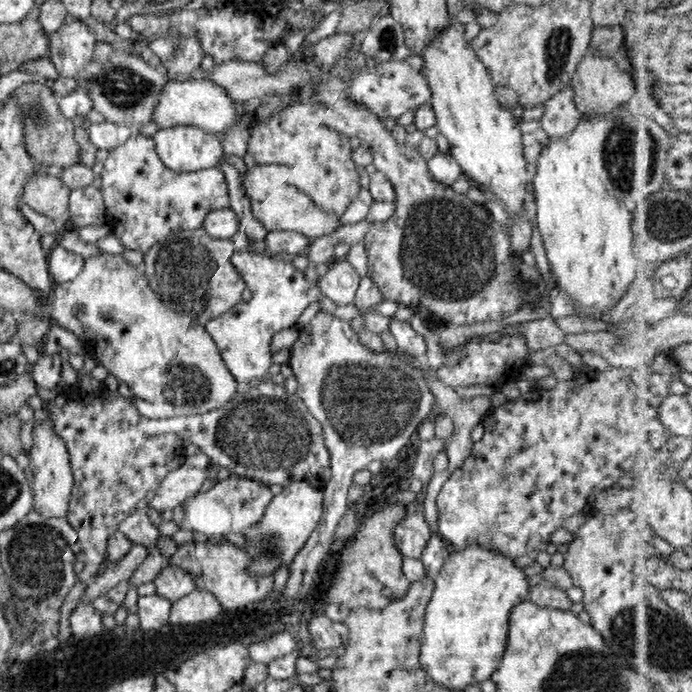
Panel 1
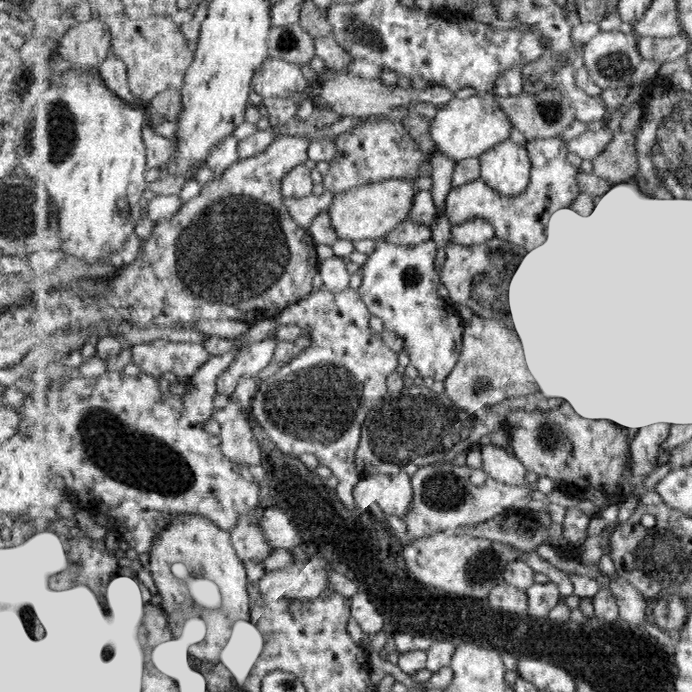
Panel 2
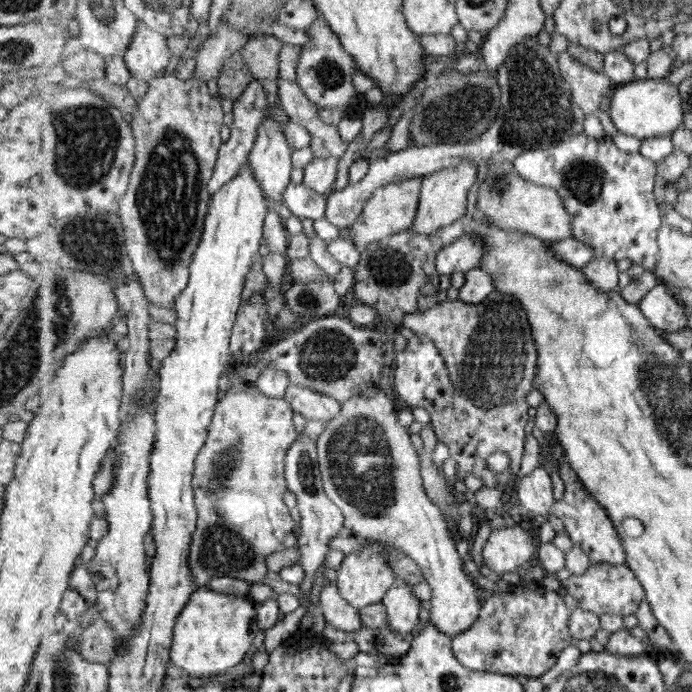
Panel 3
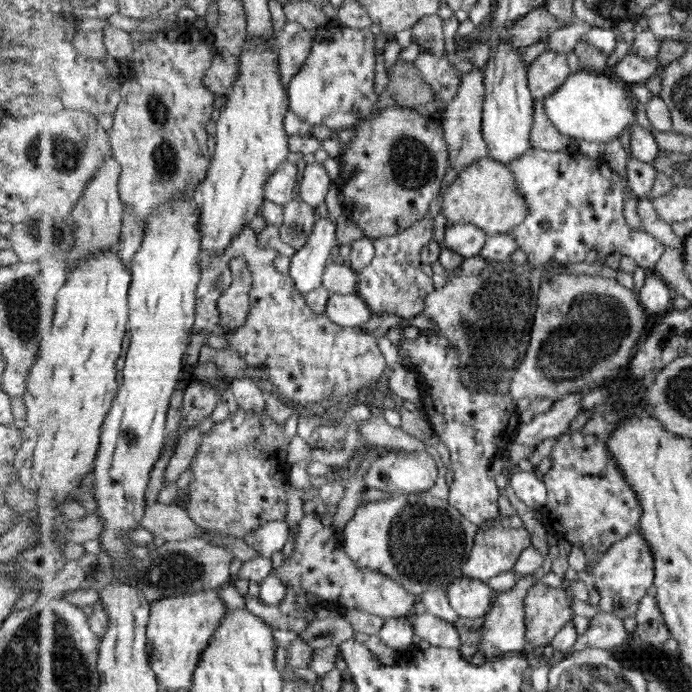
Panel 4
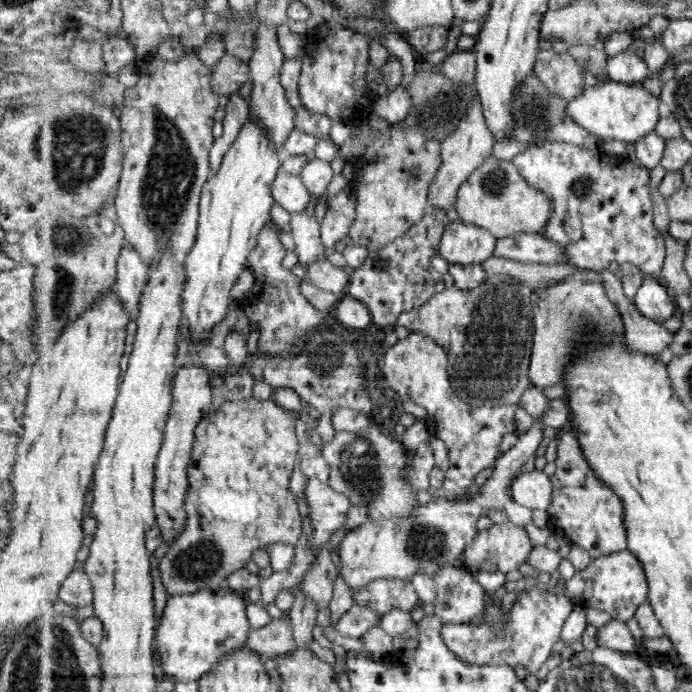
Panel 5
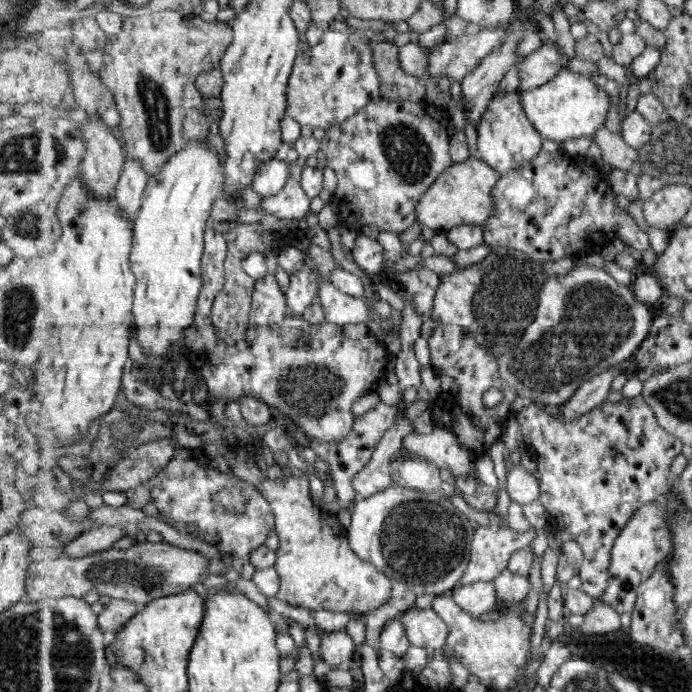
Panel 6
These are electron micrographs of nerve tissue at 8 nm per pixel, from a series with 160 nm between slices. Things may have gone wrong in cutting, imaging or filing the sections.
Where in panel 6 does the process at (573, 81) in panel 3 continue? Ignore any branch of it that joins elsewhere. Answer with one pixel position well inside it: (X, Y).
(548, 62)

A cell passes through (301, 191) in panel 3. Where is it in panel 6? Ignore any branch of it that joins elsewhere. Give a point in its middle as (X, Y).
(275, 175)

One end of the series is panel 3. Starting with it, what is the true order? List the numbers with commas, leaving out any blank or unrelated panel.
3, 5, 4, 6, 1, 2

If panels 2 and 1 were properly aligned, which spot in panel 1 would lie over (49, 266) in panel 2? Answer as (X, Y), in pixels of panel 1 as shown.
(633, 267)

